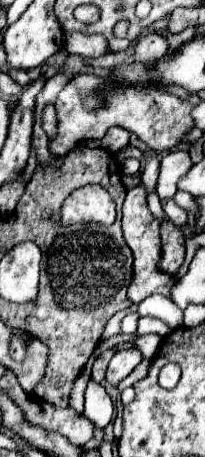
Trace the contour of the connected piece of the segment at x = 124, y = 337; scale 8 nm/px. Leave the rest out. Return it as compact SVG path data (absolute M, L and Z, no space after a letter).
M119 334L116 336L113 336L109 338L108 340L104 341L97 349L95 349L94 353L96 358L98 358L104 351L107 349L114 347L120 343L125 343L125 342L132 342L134 338L136 338L137 334Z

